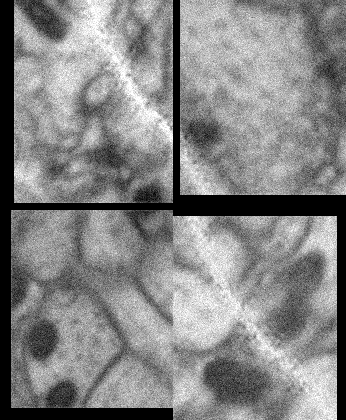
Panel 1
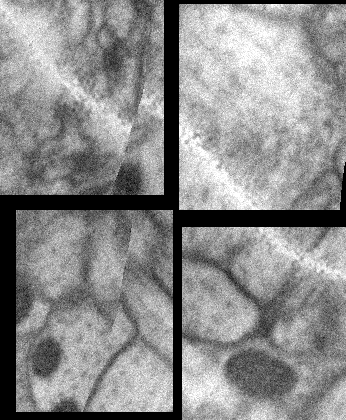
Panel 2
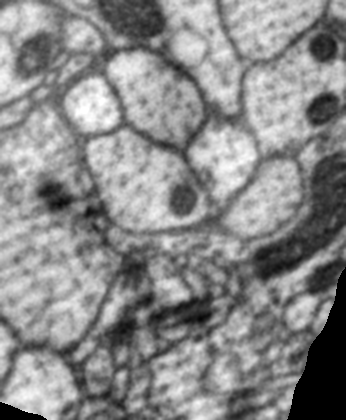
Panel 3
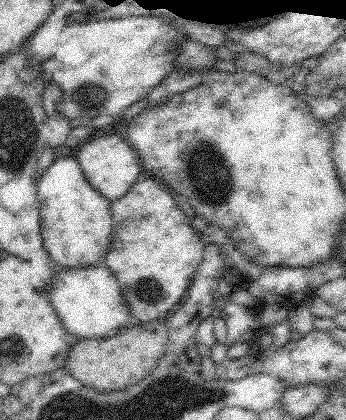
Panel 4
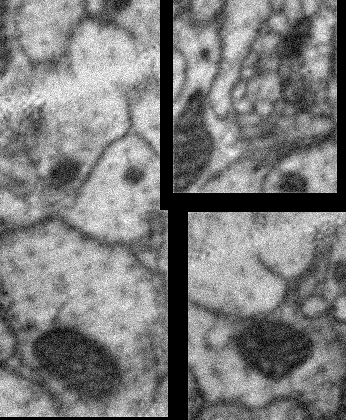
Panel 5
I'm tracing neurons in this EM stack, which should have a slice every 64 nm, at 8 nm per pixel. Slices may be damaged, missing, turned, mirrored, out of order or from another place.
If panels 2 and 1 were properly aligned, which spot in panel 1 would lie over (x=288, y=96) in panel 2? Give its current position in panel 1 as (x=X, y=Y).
(x=288, y=91)

